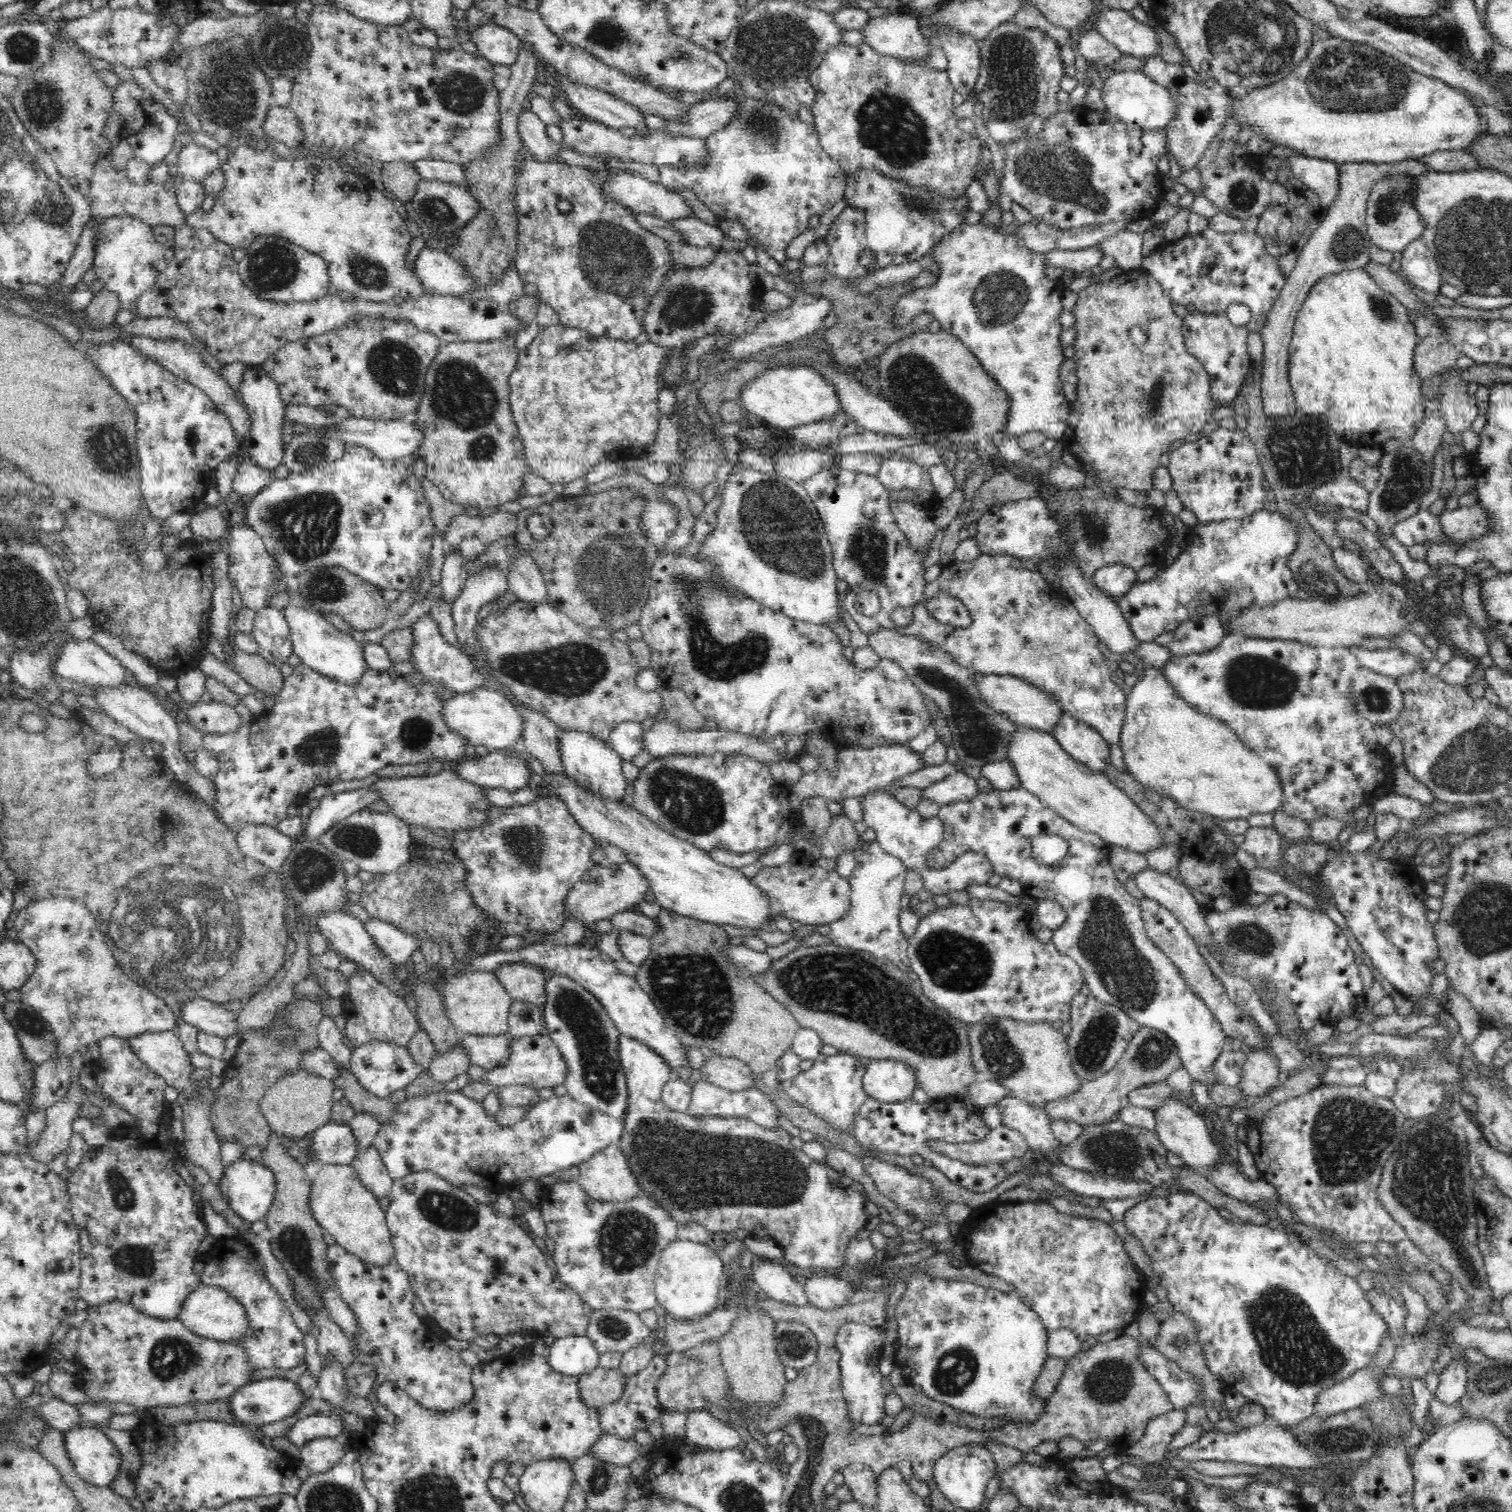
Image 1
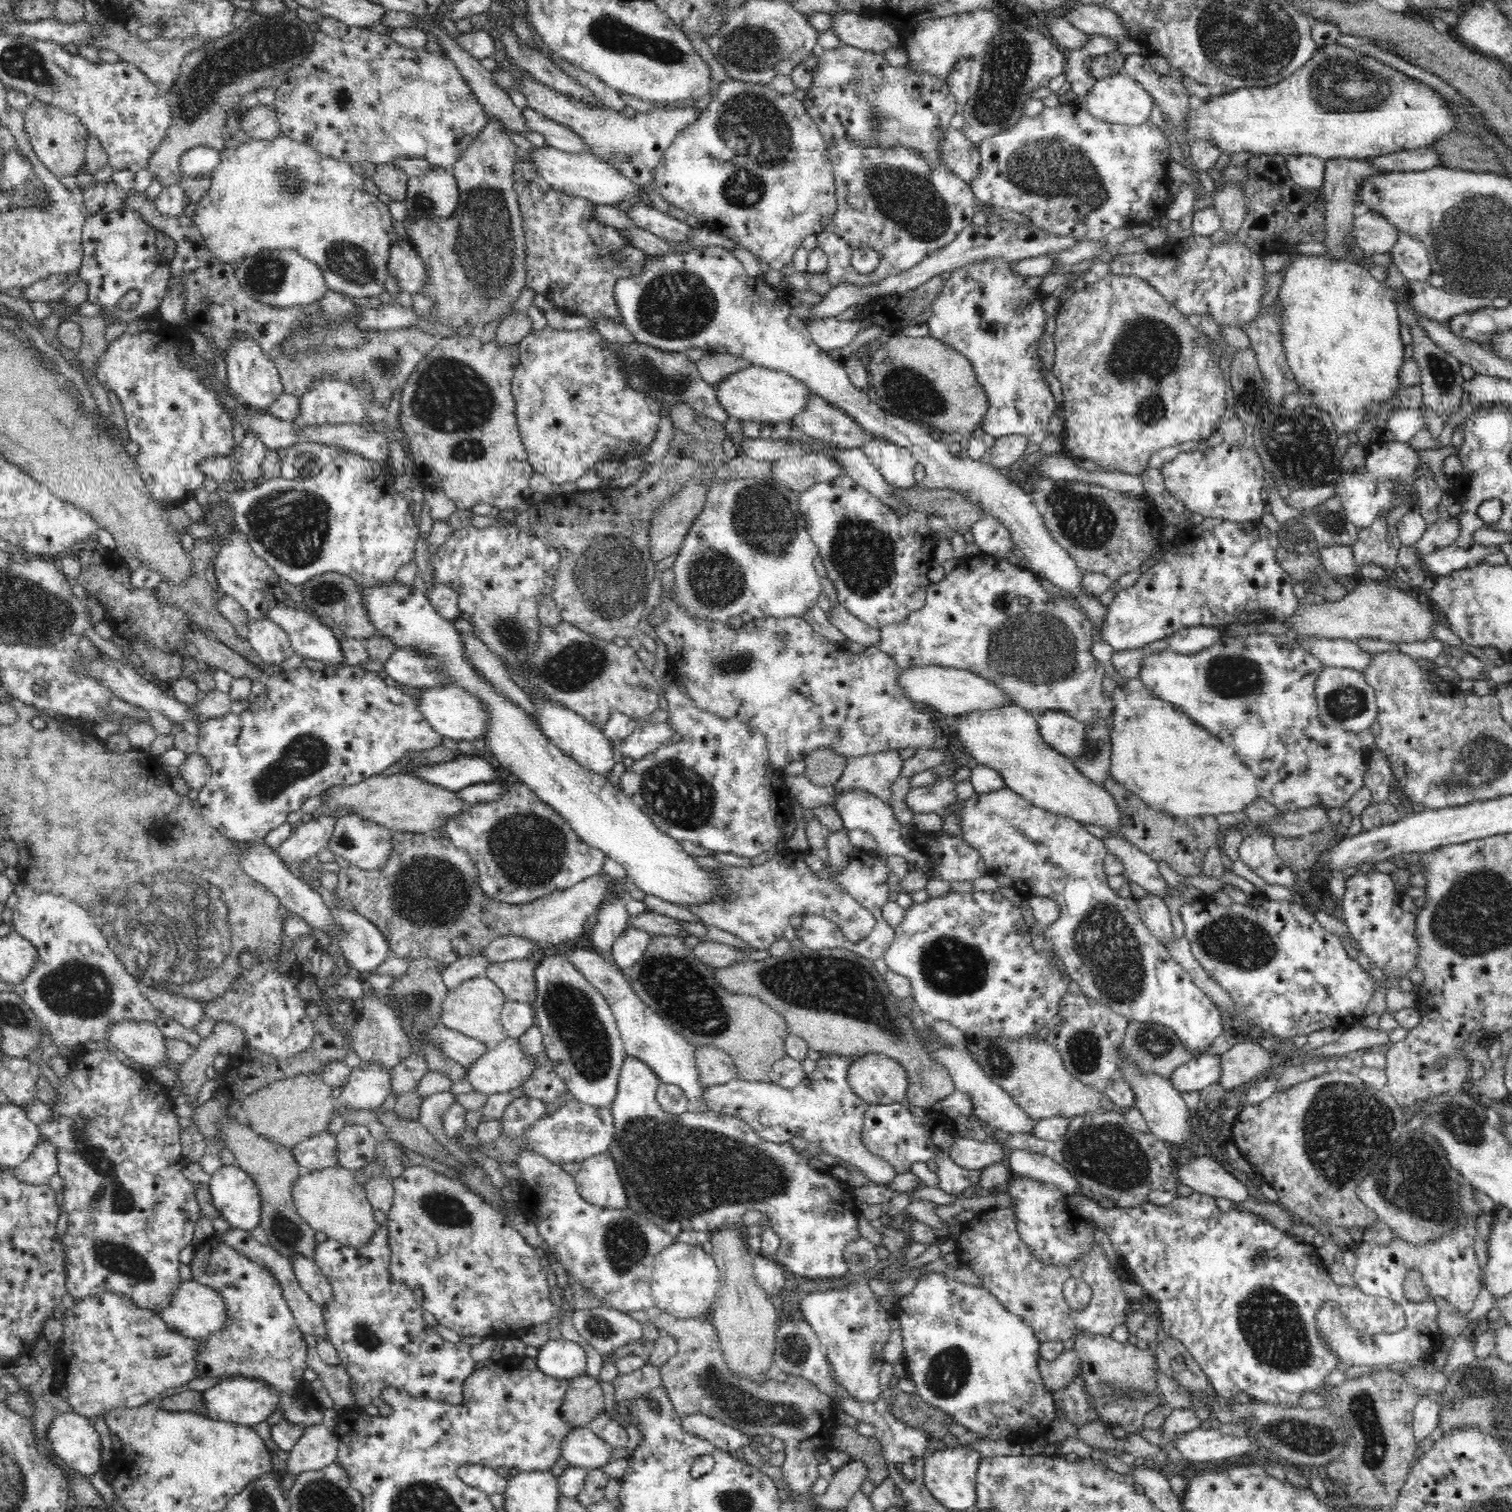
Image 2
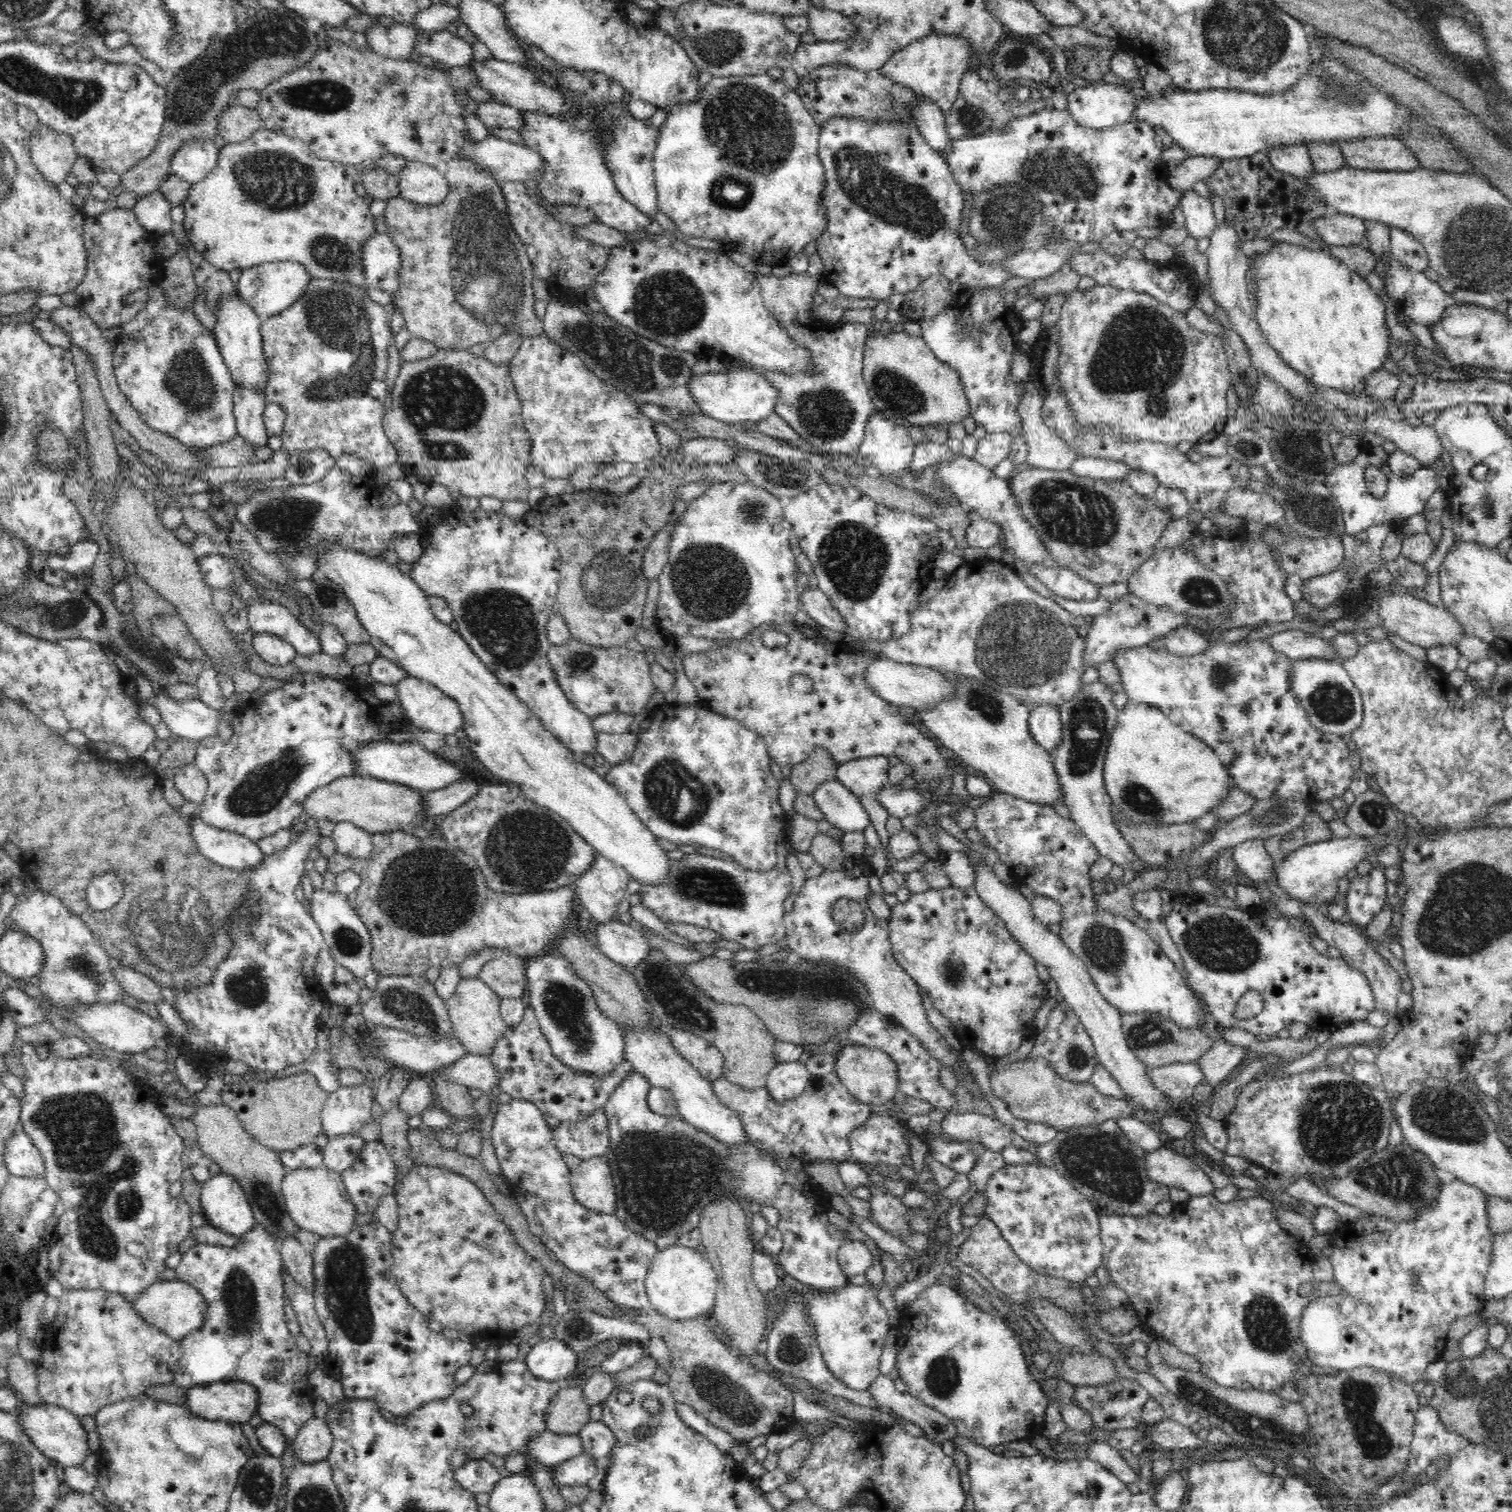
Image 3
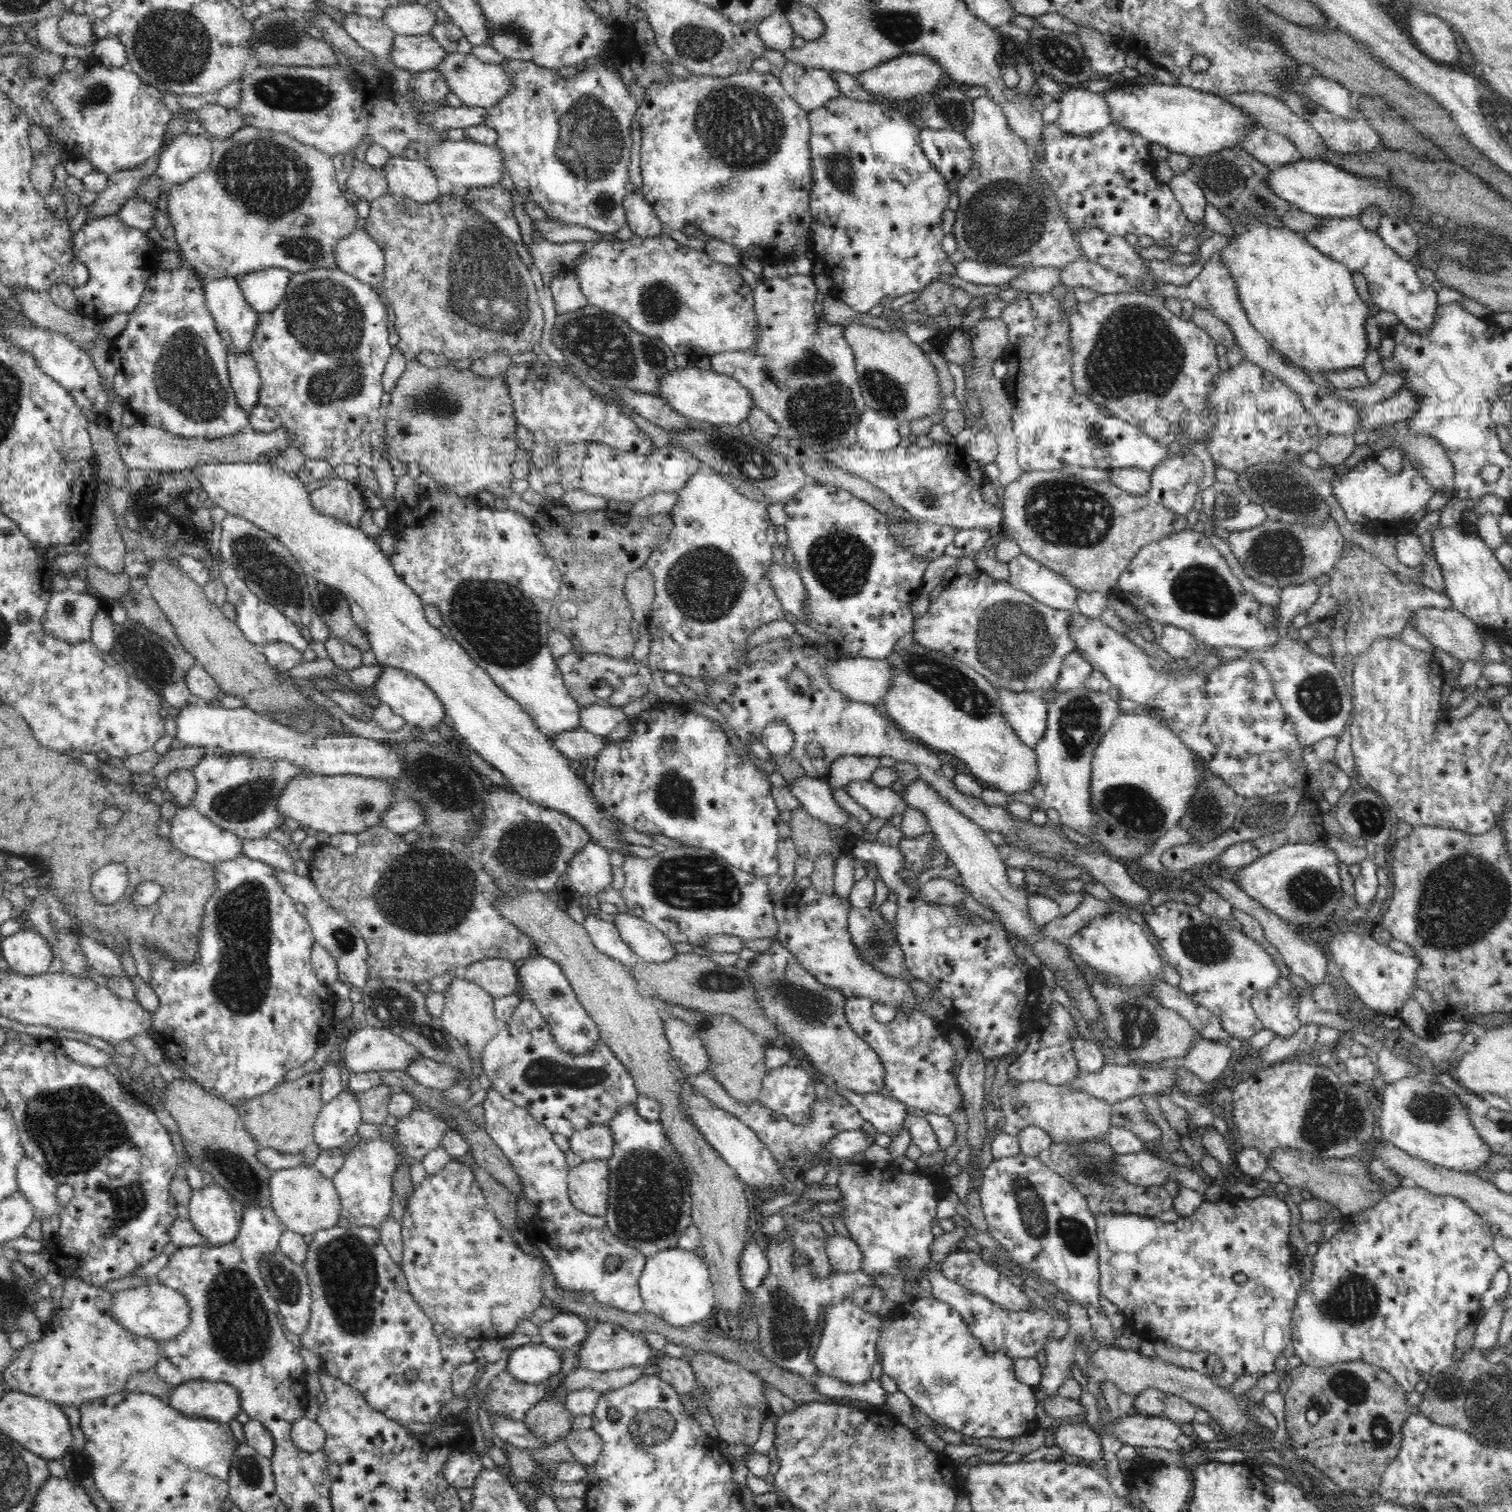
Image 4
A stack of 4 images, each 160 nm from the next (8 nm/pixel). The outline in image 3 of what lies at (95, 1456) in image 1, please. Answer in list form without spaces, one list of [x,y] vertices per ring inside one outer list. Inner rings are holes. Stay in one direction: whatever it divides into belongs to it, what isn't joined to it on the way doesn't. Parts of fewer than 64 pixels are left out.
[[[40,1403],[39,1405],[24,1404],[18,1408],[16,1414],[24,1434],[32,1439],[34,1446],[38,1447],[51,1462],[58,1465],[59,1469],[67,1467],[81,1467],[90,1452],[88,1435],[80,1419],[69,1410],[61,1406]]]

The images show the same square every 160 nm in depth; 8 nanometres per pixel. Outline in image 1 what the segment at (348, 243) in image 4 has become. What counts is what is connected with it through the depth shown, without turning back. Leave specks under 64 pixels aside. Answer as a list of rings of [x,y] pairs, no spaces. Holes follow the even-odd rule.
[[[423,247],[413,264],[413,271],[426,294],[460,296],[477,289],[476,281],[470,279],[463,264],[436,248]]]

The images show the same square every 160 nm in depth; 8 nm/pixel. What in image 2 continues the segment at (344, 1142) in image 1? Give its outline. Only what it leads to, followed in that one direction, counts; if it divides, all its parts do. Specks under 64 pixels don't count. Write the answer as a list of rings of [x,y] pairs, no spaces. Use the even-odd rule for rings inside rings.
[[[329,1130],[302,1140],[291,1151],[303,1171],[322,1170],[337,1165],[337,1140]]]

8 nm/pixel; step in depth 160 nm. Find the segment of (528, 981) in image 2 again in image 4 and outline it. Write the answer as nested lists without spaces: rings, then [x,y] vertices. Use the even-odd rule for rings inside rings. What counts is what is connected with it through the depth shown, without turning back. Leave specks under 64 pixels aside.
[[[490,959],[474,962],[466,967],[463,979],[480,986],[494,998],[518,993],[520,988],[517,962]]]

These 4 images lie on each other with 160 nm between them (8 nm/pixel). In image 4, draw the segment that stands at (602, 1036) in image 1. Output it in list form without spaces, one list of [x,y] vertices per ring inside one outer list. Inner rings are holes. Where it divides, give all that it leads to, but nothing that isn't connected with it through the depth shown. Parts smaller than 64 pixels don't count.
[[[538,954],[518,964],[519,983],[522,989],[526,990],[529,1000],[538,1008],[556,1043],[564,1051],[572,1054],[582,1054],[593,1049],[596,1042],[602,1042],[598,1025],[588,1016],[582,1004],[578,1001],[576,993],[566,975],[557,963]]]

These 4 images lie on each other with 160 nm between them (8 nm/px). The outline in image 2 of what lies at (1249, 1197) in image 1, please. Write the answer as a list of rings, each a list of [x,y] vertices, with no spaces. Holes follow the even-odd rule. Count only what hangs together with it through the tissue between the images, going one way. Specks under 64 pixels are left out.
[[[1197,1157],[1180,1160],[1174,1165],[1179,1182],[1193,1188],[1193,1192],[1226,1197],[1233,1203],[1244,1202],[1250,1197],[1244,1183],[1236,1179],[1224,1161]]]

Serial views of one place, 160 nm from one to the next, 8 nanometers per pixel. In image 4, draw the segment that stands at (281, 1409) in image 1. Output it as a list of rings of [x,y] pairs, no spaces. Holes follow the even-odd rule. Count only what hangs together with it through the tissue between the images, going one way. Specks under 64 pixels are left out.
[[[190,1379],[171,1390],[167,1403],[187,1417],[229,1423],[241,1410],[239,1392],[225,1382]]]

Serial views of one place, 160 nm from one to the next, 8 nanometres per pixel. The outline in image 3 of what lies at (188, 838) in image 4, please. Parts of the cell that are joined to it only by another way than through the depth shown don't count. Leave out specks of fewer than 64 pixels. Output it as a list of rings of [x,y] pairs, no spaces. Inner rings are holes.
[[[197,812],[192,816],[191,841],[208,860],[239,872],[258,866],[265,857],[253,840],[214,828],[204,822]]]

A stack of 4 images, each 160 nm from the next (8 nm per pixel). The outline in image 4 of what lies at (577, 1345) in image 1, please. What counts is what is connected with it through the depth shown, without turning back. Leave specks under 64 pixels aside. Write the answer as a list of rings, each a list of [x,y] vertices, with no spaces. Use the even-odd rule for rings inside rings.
[[[533,1339],[529,1343],[511,1350],[507,1361],[507,1371],[522,1382],[538,1384],[546,1382],[553,1374],[558,1374],[560,1364],[562,1364],[562,1357],[557,1349],[550,1348],[546,1344]]]

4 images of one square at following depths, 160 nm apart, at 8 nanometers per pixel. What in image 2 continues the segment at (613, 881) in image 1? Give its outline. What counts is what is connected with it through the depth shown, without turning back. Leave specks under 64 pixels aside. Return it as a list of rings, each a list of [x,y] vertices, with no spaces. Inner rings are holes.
[[[392,830],[391,841],[393,853],[389,861],[379,869],[364,870],[351,864],[337,872],[338,883],[333,890],[334,896],[343,902],[348,910],[354,910],[367,918],[389,944],[389,954],[398,959],[408,961],[428,958],[436,963],[450,965],[465,957],[481,954],[494,938],[500,936],[521,936],[544,948],[544,952],[552,952],[561,943],[572,944],[573,939],[581,936],[582,925],[590,914],[598,912],[599,906],[612,897],[629,896],[634,887],[631,879],[626,878],[622,884],[608,880],[603,874],[586,878],[582,882],[562,890],[553,890],[545,897],[534,899],[526,904],[514,905],[495,901],[482,892],[478,867],[467,850],[454,846],[450,839],[442,835],[434,838],[430,834]]]

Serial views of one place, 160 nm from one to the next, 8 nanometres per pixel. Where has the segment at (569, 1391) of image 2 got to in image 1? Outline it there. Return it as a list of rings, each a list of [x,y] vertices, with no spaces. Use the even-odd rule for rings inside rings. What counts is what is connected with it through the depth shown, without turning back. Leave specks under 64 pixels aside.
[[[600,1366],[588,1374],[578,1375],[579,1397],[588,1408],[602,1408],[622,1396],[627,1376],[618,1368],[606,1370]]]

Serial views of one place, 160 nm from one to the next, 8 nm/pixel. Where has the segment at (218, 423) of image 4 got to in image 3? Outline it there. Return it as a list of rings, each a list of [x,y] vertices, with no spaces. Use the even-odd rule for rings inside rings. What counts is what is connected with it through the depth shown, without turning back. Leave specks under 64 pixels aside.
[[[160,286],[138,290],[134,300],[142,300],[145,305],[132,320],[121,326],[116,347],[113,348],[112,360],[119,389],[140,413],[146,425],[186,446],[206,448],[234,438],[238,435],[233,411],[233,394],[237,384],[222,358],[215,334],[202,326],[192,307],[182,309],[170,305]]]

